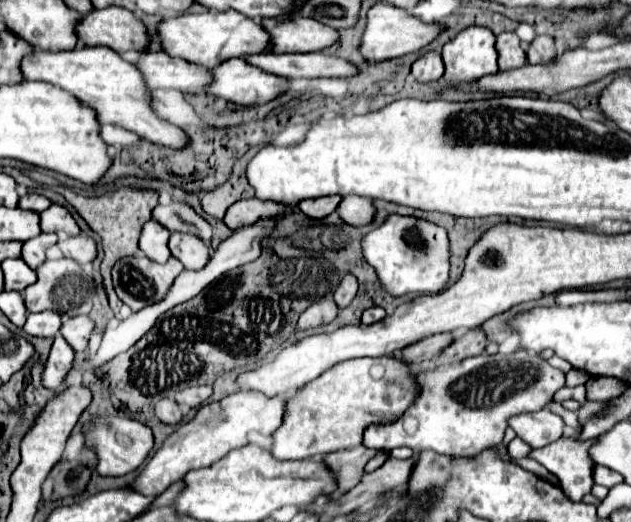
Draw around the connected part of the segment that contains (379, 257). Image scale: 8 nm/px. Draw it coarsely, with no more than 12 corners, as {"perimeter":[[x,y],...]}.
{"perimeter":[[390,214],[362,238],[386,294],[450,280],[444,226]]}

